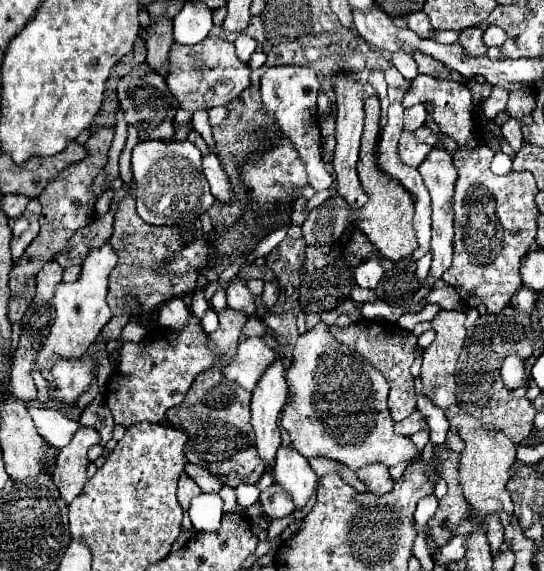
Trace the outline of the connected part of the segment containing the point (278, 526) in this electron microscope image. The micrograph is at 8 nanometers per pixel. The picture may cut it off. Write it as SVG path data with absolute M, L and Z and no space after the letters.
M292 514L288 517L270 520L270 526L267 529L268 539L274 539L276 537L280 537L282 532L288 527L291 523Z

